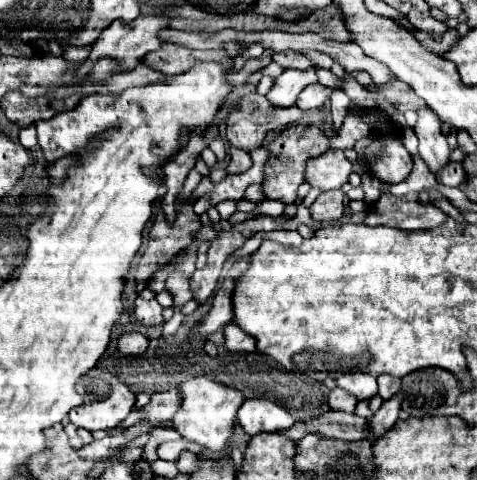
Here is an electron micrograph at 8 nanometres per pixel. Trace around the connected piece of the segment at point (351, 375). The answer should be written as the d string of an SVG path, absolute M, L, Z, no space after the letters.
M347 372L337 380L337 386L347 390L349 394L353 394L359 400L371 398L377 394L377 380L371 378L369 374L363 372Z

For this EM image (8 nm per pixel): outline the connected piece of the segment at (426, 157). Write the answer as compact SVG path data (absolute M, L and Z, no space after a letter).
M423 108L419 112L419 120L415 126L415 134L419 138L419 156L433 174L439 174L439 170L449 164L451 154L441 126L441 120L435 116L431 108Z

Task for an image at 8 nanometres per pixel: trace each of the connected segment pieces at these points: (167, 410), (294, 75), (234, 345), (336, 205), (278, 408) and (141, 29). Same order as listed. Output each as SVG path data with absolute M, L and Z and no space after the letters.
M169 388L165 392L157 392L151 396L151 402L143 408L149 422L157 420L171 420L181 404L181 394L177 388Z
M313 68L303 70L303 72L301 70L285 70L279 78L275 78L275 84L269 90L267 98L271 100L273 106L279 106L279 108L295 106L299 92L313 82L317 82Z
M235 324L225 326L225 348L231 352L255 352L255 340L247 338Z
M331 190L325 192L321 198L317 198L311 204L311 218L317 222L333 222L343 216L343 192L341 190Z
M267 398L245 400L239 408L237 420L243 426L243 430L251 436L261 432L277 432L295 424L293 416L281 404Z
M151 14L151 16L137 16L135 20L131 22L123 22L123 20L115 20L109 28L105 28L99 36L99 40L93 44L93 50L91 50L91 58L101 58L101 56L111 56L111 58L119 58L119 62L123 62L123 66L127 66L127 70L133 70L143 58L145 54L153 52L153 50L159 50L161 46L161 38L159 38L159 32L163 28L169 28L169 22L173 20L173 14Z

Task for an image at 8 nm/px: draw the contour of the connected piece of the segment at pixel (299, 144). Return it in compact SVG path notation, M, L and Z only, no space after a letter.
M285 128L285 130L281 130L281 132L277 134L275 140L267 142L267 148L269 148L269 152L271 152L271 158L269 158L267 166L265 166L265 180L263 180L263 194L265 194L265 198L269 198L269 200L283 200L283 202L287 202L287 204L289 204L289 202L295 202L295 198L297 198L297 188L299 188L299 184L301 184L303 178L305 178L307 160L311 160L311 158L315 158L317 154L321 154L321 152L317 152L317 148L315 148L315 146L319 146L321 142L315 140L315 136L317 136L317 134L311 134L311 130L307 130L307 128Z

